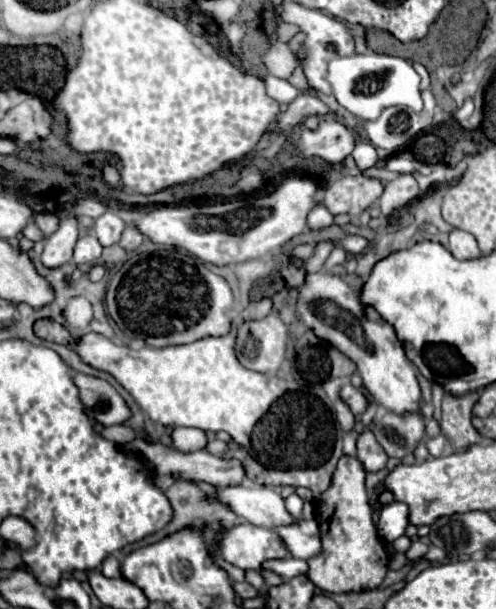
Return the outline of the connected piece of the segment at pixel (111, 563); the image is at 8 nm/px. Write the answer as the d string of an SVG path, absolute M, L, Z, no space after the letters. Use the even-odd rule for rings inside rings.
M105 557L105 561L101 563L101 573L105 577L121 577L121 567L119 567L119 561L115 557Z

